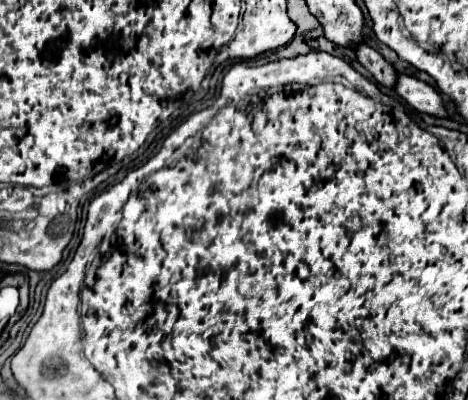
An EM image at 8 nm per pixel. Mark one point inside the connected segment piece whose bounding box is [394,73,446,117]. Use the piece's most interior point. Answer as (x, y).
(422, 97)

